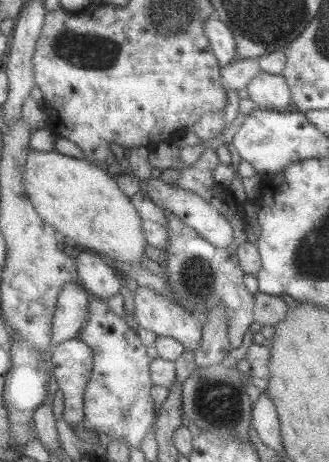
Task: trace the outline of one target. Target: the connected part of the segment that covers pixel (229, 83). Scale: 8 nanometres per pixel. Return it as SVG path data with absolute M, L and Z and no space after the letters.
M235 59L225 66L220 66L221 83L229 91L246 89L251 79L261 74L259 61L256 59Z

